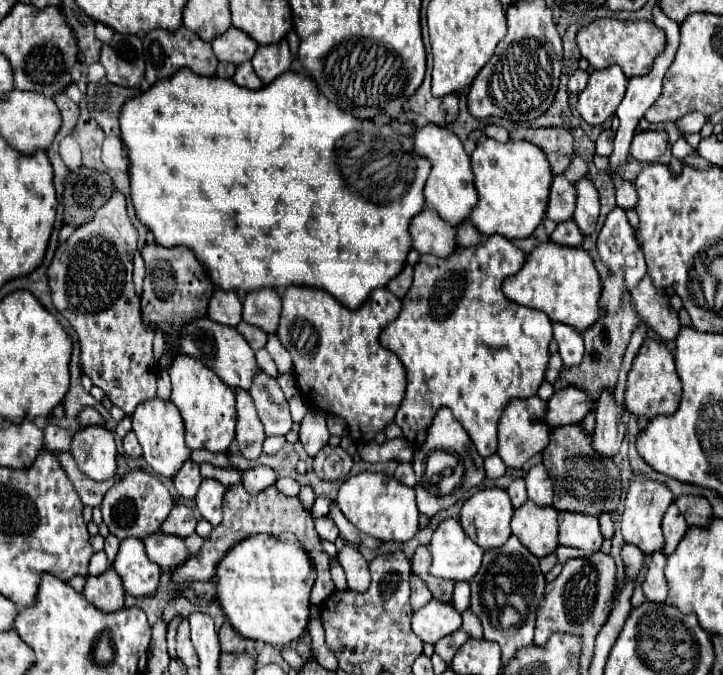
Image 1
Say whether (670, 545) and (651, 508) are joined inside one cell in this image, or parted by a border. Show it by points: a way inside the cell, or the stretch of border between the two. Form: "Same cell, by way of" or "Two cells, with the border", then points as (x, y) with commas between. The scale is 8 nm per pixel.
Two cells, with the border (662, 553), (665, 547), (665, 539), (662, 531), (663, 510), (669, 509), (669, 506), (674, 501)

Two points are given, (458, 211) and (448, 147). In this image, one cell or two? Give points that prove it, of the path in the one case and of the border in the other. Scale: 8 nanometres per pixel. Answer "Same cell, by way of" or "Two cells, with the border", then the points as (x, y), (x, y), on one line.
Same cell, by way of (449, 180)

